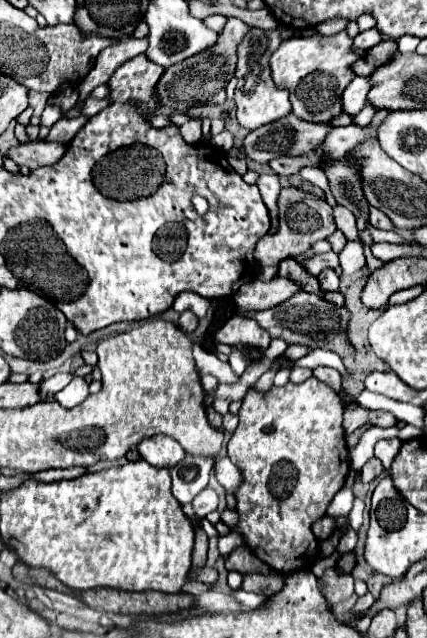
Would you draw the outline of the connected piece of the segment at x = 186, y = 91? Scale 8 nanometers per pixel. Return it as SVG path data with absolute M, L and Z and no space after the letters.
M230 17L222 35L218 37L218 45L208 49L208 53L198 53L196 57L190 57L188 61L176 63L164 71L158 83L158 101L162 107L170 111L184 113L190 107L196 105L218 105L226 101L226 83L234 77L234 65L236 65L236 45L240 43L242 35L248 31L248 25L240 19Z

